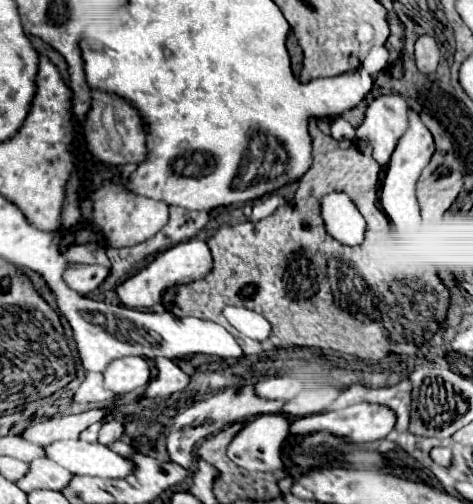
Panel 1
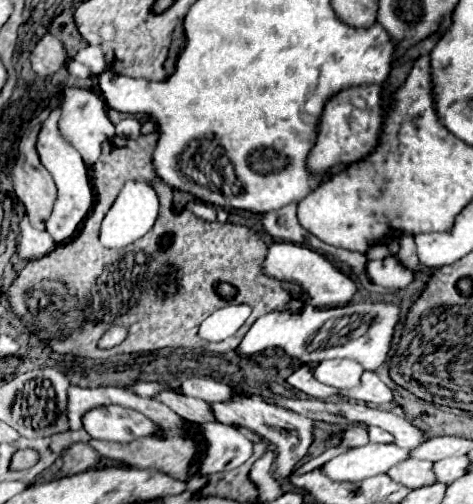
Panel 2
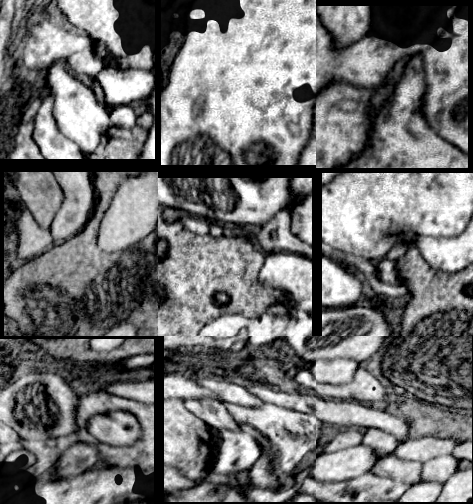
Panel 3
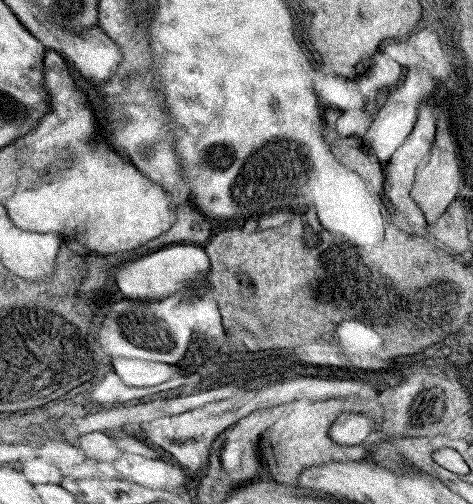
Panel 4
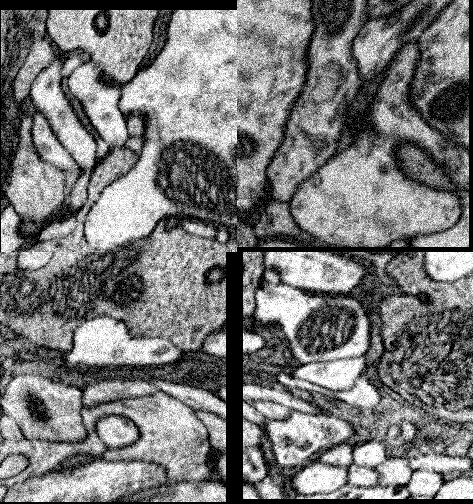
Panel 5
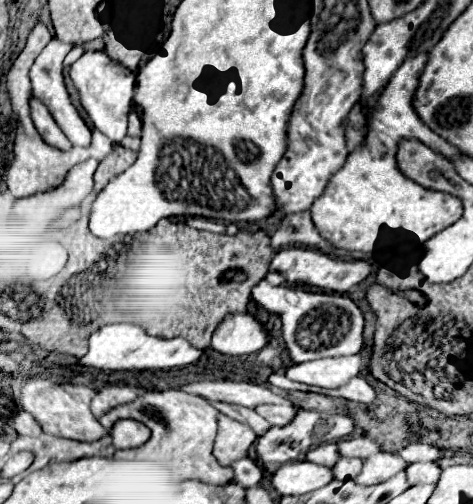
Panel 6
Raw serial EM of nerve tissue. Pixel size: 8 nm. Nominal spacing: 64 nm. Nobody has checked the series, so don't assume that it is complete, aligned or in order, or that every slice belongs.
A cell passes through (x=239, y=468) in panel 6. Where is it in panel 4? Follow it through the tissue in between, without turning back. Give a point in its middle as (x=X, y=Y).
(x=237, y=458)

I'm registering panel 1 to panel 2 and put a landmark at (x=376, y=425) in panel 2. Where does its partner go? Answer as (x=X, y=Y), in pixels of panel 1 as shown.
(x=96, y=425)

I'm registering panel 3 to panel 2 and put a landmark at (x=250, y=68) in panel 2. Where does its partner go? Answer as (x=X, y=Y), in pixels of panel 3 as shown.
(x=252, y=64)

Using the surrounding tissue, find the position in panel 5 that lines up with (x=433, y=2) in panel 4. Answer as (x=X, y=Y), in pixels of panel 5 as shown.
(x=35, y=15)

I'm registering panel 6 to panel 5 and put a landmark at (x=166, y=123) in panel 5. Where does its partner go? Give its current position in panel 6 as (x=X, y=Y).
(x=169, y=119)

